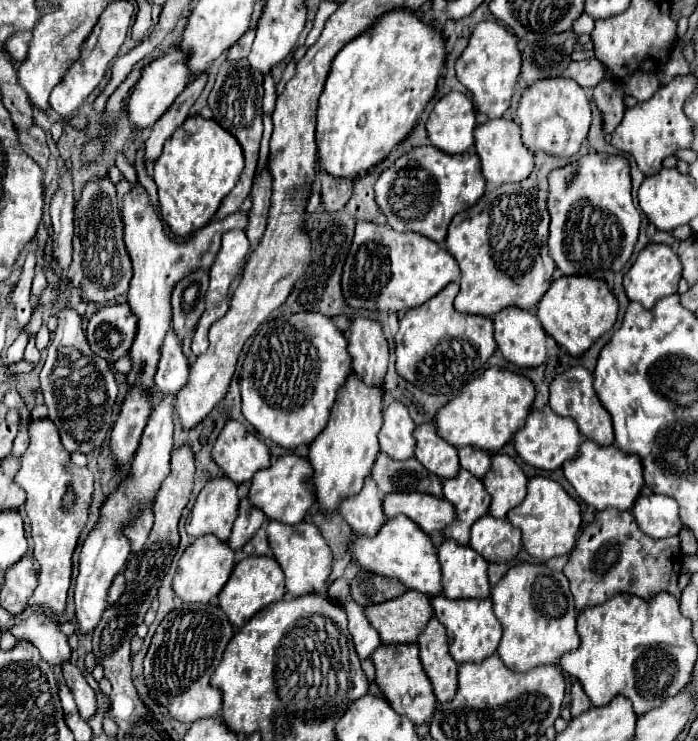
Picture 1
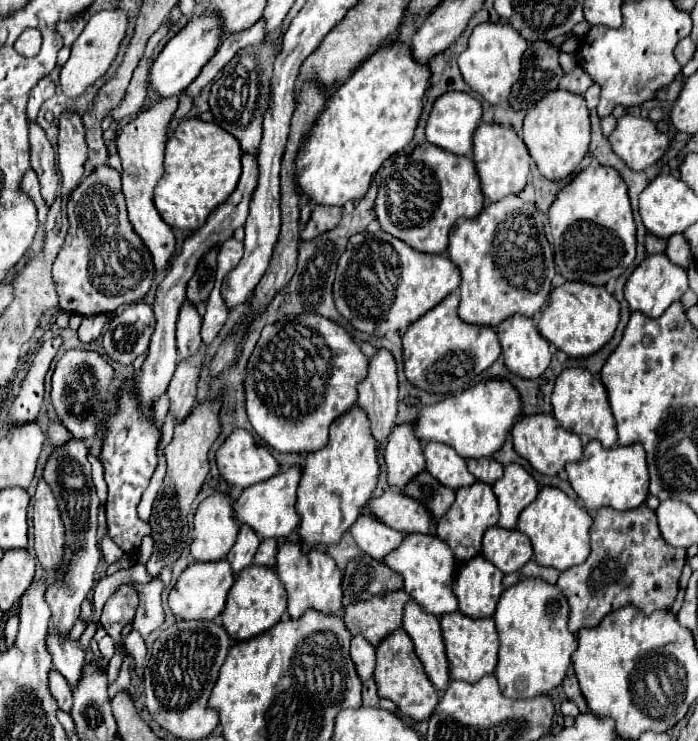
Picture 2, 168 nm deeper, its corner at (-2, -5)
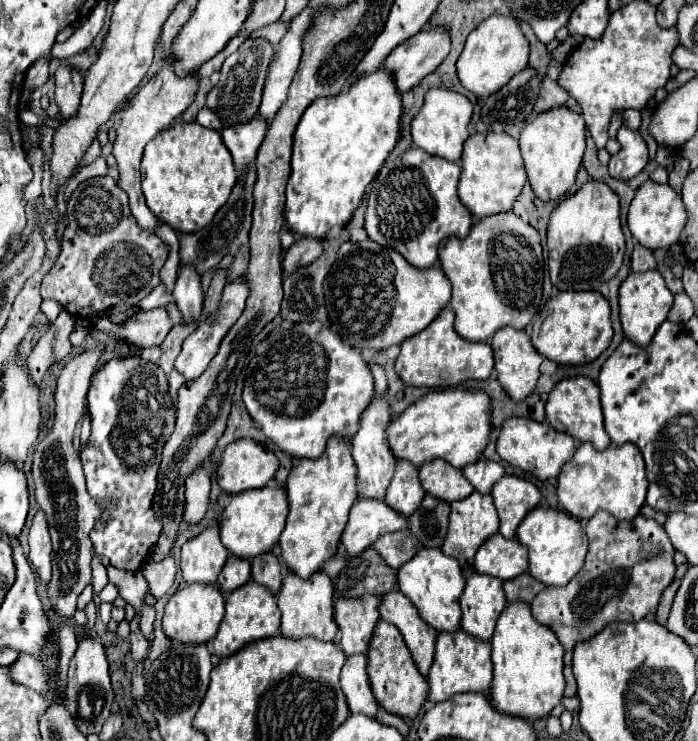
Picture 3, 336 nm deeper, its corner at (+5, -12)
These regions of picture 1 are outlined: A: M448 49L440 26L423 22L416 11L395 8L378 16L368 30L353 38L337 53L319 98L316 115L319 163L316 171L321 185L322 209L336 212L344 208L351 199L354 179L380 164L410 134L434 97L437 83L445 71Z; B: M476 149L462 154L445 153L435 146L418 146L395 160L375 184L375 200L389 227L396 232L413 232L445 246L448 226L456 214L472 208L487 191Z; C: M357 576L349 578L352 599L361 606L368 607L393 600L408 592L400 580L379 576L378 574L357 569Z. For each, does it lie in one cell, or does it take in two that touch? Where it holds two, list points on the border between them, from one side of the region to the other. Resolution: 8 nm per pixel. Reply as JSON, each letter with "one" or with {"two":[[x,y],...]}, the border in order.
{"A":{"two":[[319,166],[330,175],[351,177],[353,179]]},"B":"one","C":"one"}

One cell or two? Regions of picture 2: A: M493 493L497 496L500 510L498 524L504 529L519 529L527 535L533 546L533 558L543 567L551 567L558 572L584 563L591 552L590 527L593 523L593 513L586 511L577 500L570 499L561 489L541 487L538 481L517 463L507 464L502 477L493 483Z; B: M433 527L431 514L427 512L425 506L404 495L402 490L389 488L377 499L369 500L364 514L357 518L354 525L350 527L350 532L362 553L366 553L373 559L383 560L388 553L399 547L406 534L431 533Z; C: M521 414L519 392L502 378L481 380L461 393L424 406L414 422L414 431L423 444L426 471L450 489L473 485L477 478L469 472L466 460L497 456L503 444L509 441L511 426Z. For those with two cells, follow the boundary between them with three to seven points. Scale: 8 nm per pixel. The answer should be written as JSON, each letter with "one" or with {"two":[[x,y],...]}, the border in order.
{"A":{"two":[[541,487],[538,490],[537,496],[519,514],[516,527]]},"B":{"two":[[365,511],[390,528],[400,530],[405,534]]},"C":{"two":[[423,444],[430,441],[443,442],[466,459]]}}

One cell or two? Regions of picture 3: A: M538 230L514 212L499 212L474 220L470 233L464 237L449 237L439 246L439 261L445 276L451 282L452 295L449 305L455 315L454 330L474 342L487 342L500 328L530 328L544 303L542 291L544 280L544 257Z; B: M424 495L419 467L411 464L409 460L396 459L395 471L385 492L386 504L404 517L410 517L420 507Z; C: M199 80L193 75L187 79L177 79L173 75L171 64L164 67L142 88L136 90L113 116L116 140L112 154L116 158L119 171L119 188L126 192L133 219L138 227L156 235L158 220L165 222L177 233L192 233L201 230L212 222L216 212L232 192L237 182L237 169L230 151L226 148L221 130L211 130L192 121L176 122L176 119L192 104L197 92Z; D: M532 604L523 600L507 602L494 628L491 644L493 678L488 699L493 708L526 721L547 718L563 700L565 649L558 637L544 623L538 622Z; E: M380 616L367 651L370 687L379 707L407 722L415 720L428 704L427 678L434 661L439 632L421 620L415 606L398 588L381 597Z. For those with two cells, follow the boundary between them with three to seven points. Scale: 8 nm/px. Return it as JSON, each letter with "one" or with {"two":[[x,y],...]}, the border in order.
{"A":"one","B":"one","C":{"two":[[175,122],[160,131],[145,146],[140,161],[140,189],[149,211],[157,220]]},"D":"one","E":{"two":[[381,619],[388,621],[399,631],[413,663],[426,679]]}}

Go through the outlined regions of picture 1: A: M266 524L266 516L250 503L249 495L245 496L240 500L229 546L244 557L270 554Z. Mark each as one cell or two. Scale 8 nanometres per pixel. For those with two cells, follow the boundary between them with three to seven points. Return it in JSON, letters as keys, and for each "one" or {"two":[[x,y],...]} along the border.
{"A":{"two":[[265,524],[249,538],[239,551]]}}

